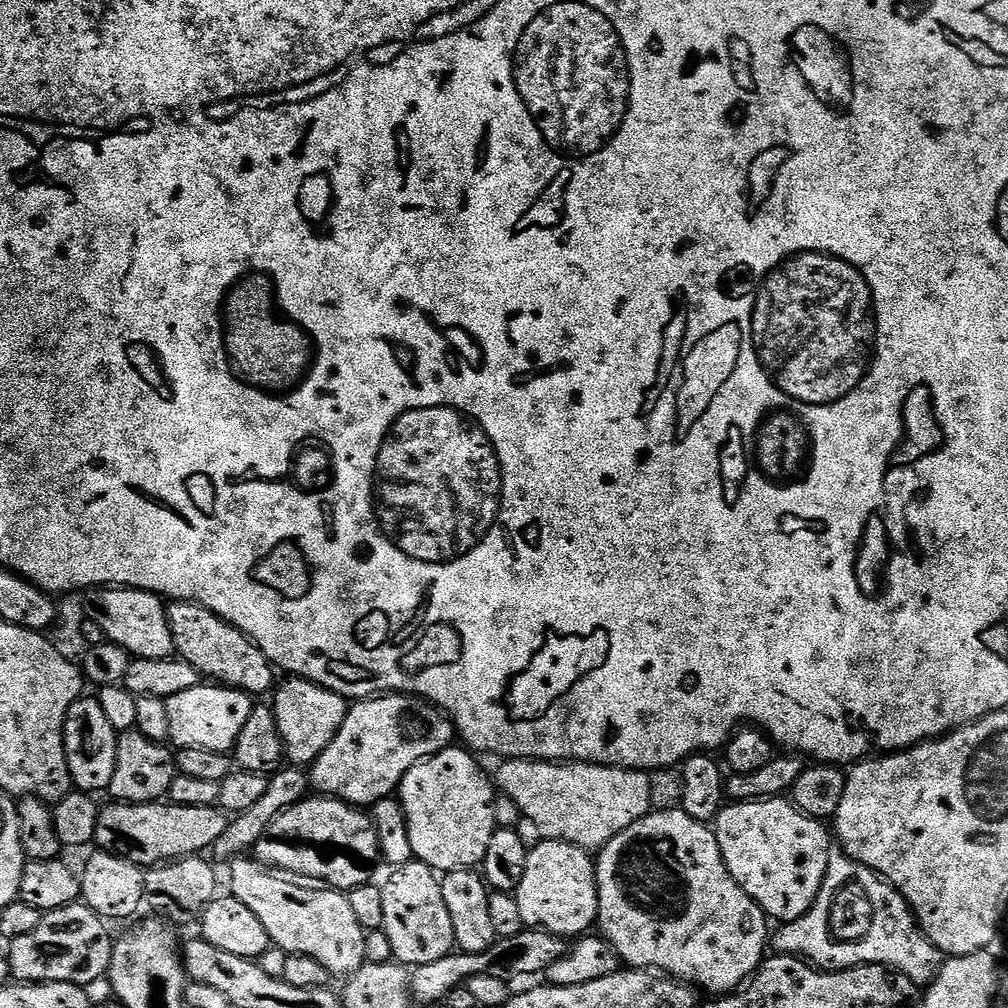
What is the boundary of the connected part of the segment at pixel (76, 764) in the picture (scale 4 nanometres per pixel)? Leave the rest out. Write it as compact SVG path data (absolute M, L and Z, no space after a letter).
M81 698L76 700L66 714L64 723L64 749L66 750L66 762L68 763L68 772L72 775L72 783L79 791L89 794L103 793L110 786L114 778L116 769L116 742L118 733L114 726L110 726L109 720L106 719L106 713L102 710L99 699Z

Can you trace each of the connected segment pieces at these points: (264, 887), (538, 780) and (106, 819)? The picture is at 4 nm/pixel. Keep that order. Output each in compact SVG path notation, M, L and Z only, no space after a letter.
M248 858L231 861L231 895L237 896L254 910L254 914L258 914L258 922L266 926L266 934L275 947L289 956L305 956L314 958L314 962L322 962L322 966L326 966L336 978L347 978L365 964L366 930L358 922L345 893L327 886L317 887L320 888L317 892L303 888L295 884L300 882L269 870L255 859L244 859Z
M505 759L503 764L494 773L495 783L498 785L499 791L503 795L508 796L517 804L521 817L525 821L529 820L534 827L541 833L539 834L545 840L565 840L571 844L576 844L580 848L589 850L599 850L608 844L618 834L622 834L622 830L626 830L630 826L634 826L634 822L638 822L649 812L653 811L651 802L651 782L652 776L647 772L636 772L633 768L611 768L605 764L581 764L579 762L549 762L547 760L514 760Z
M112 802L109 808L101 807L97 818L94 844L97 849L113 852L115 856L126 858L141 866L155 866L161 862L171 862L186 856L203 853L203 848L211 849L226 834L229 813L219 806L182 806L171 802Z

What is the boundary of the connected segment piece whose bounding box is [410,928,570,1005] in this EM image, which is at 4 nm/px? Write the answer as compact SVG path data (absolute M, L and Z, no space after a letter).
M541 928L525 930L497 939L490 946L490 950L482 950L478 954L457 951L446 958L438 958L438 962L429 964L417 964L410 972L410 996L413 1001L420 1004L437 1004L443 1001L450 990L461 987L472 976L493 976L509 982L515 982L519 976L536 976L547 973L558 958L562 958L568 952L569 941L565 937L547 932Z

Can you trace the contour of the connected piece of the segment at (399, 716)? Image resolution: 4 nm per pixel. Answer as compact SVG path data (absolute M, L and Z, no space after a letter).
M403 692L377 694L355 701L349 707L348 717L342 722L338 734L322 750L310 768L310 784L317 793L333 800L345 800L347 804L365 810L380 800L387 800L399 789L402 778L415 764L437 756L442 750L453 747L458 733L448 713L424 700L421 696L409 696Z

